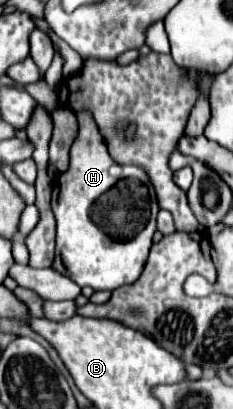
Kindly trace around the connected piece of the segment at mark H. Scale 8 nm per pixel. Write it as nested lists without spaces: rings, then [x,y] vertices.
[[[88,115],[76,117],[80,119],[80,135],[70,149],[70,167],[66,173],[58,175],[52,185],[50,205],[56,219],[56,259],[52,269],[70,277],[80,287],[88,285],[94,291],[114,291],[140,277],[148,259],[160,207],[156,201],[132,203],[132,223],[114,223],[116,207],[112,205],[124,203],[124,185],[140,189],[128,191],[128,199],[144,199],[144,173],[134,167],[128,171],[134,173],[134,177],[126,177],[124,183],[124,167],[110,159],[94,119],[88,119]]]

